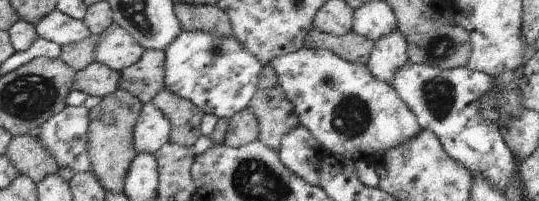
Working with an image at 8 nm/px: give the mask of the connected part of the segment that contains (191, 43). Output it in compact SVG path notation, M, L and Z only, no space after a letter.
M182 31L165 49L165 89L197 105L204 114L230 119L256 95L263 65L236 38Z

